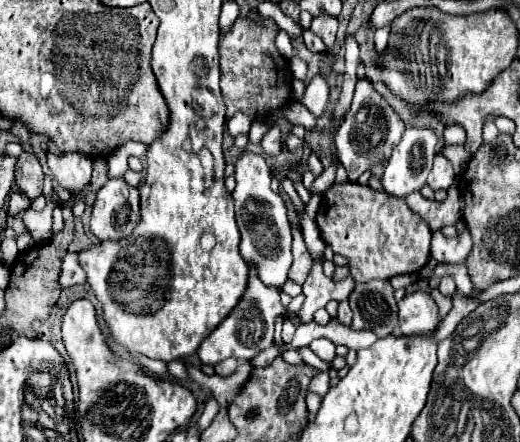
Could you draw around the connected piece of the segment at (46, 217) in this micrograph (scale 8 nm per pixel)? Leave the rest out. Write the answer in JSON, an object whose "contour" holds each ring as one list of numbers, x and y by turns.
{"contour":[[54,191,52,197,46,197,46,207,40,213,16,215,16,217,20,217,24,221,24,227,32,235,34,243,38,243,38,245,50,243,50,239,52,239,52,209,54,209,54,205,58,201,60,199,58,199,58,195]]}

